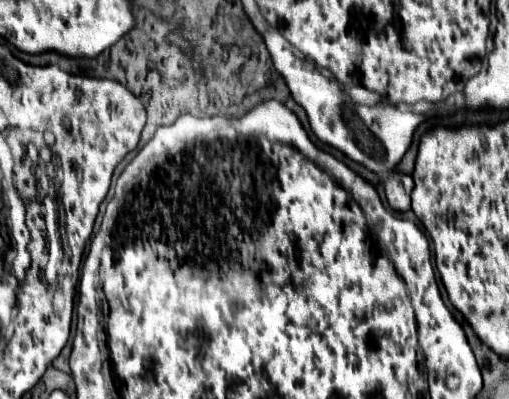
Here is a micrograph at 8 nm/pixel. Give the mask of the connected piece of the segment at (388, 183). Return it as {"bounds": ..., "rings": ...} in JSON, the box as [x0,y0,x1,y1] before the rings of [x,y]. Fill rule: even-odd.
{"bounds":[385,172,413,212],"rings":[[[391,172],[385,180],[385,196],[393,210],[407,212],[411,208],[411,190],[413,190],[413,178],[409,174]]]}

